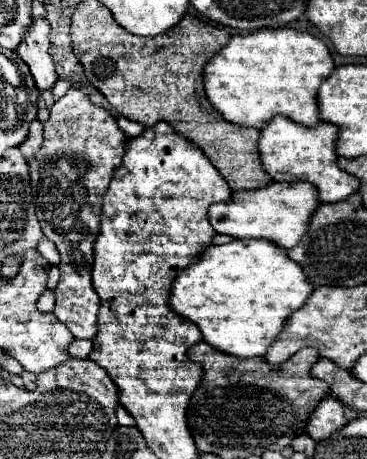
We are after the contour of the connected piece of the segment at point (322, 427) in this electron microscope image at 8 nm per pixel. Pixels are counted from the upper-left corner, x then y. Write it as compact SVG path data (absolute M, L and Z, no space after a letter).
M326 395L316 405L316 411L310 413L306 433L314 441L322 441L322 439L330 437L334 431L342 429L346 425L346 421L348 419L344 417L344 405L340 401L336 401L336 397Z

